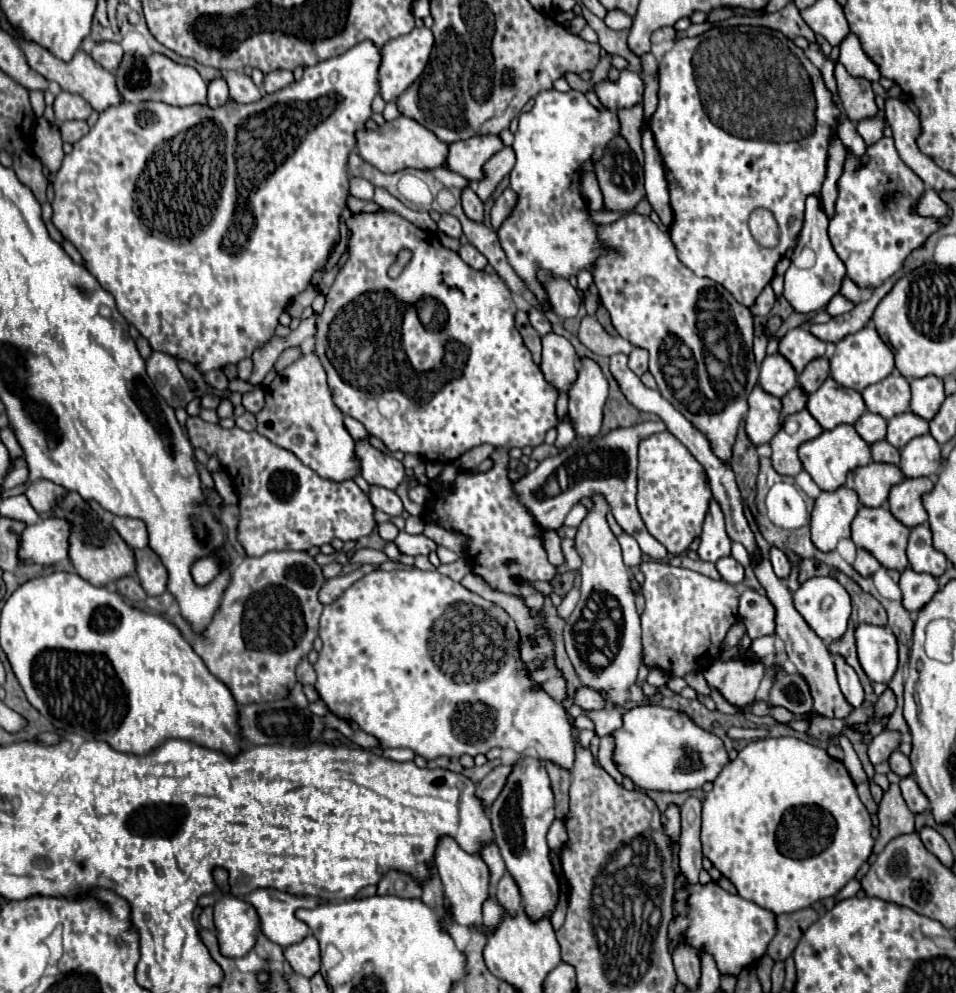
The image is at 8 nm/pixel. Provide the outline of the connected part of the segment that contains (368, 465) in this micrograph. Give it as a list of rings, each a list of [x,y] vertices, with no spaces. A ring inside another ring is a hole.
[[[368,440],[356,442],[356,456],[362,464],[362,478],[370,486],[396,490],[404,480],[404,466],[400,460],[376,450]]]

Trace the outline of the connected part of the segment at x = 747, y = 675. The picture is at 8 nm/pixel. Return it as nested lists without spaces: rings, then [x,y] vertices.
[[[748,634],[740,640],[740,652],[738,658],[728,662],[712,662],[704,670],[706,682],[716,688],[730,704],[734,706],[748,706],[758,690],[758,684],[764,676],[764,662],[760,660],[748,660],[744,654],[752,646],[752,638]]]

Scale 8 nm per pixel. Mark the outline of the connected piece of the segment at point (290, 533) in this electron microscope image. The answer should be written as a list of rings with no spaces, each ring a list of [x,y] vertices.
[[[188,416],[186,420],[188,436],[194,448],[202,448],[208,456],[218,458],[222,468],[234,482],[238,492],[238,506],[240,506],[240,522],[238,522],[238,542],[242,544],[246,556],[262,556],[270,550],[308,550],[312,546],[330,544],[334,538],[340,540],[358,540],[368,536],[376,522],[374,522],[374,508],[368,496],[356,486],[356,482],[330,482],[320,478],[312,468],[302,464],[290,450],[284,450],[272,444],[258,432],[246,432],[238,426],[232,430],[222,428],[220,424],[204,422],[200,416]]]

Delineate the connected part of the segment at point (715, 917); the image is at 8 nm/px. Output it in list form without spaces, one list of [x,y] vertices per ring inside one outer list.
[[[668,804],[668,808],[662,812],[664,816],[664,834],[672,842],[672,868],[674,868],[674,888],[686,890],[686,914],[672,916],[672,922],[668,926],[668,940],[670,940],[670,952],[678,946],[678,942],[686,942],[692,946],[698,956],[702,952],[708,952],[714,956],[716,966],[722,976],[738,976],[740,970],[756,966],[756,962],[766,954],[766,948],[770,940],[776,934],[776,914],[770,910],[760,908],[758,904],[744,900],[738,894],[730,894],[724,888],[718,886],[718,882],[710,880],[708,884],[688,884],[680,866],[678,866],[678,838],[680,838],[680,808],[676,804]]]

